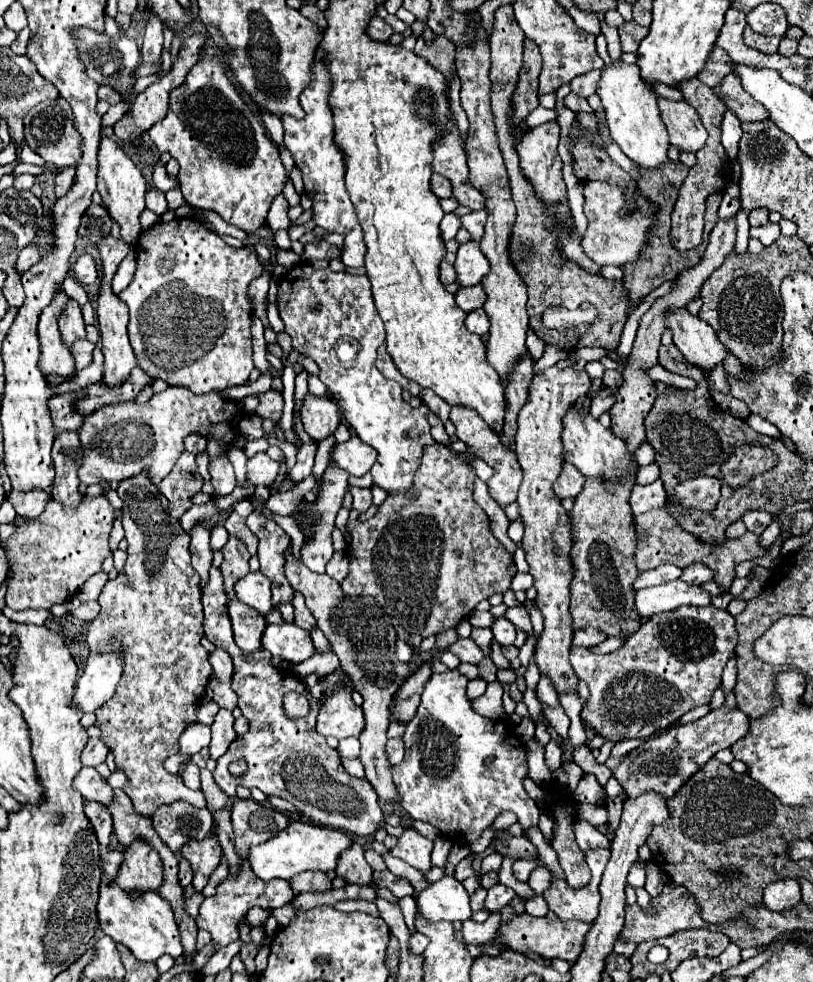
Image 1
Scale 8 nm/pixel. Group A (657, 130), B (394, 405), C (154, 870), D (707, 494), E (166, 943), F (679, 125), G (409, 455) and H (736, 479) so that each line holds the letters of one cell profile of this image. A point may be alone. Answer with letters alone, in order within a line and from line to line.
A
B G
C
D
E
F
H

